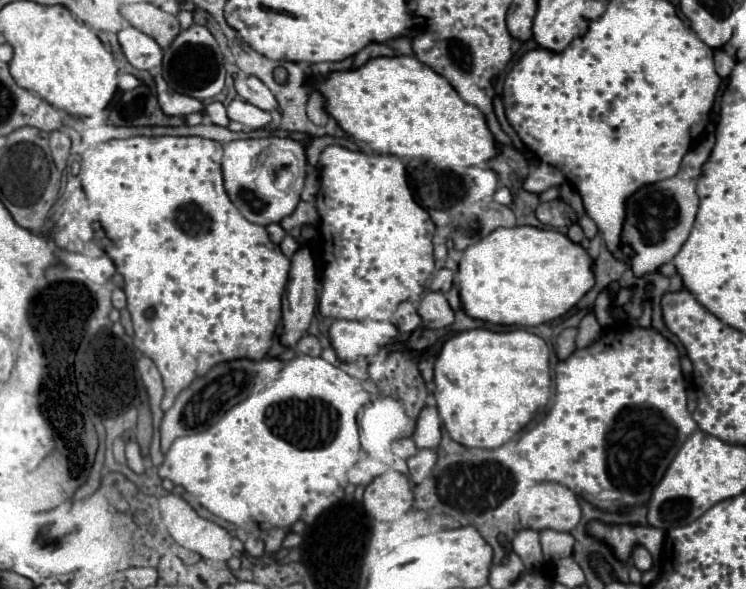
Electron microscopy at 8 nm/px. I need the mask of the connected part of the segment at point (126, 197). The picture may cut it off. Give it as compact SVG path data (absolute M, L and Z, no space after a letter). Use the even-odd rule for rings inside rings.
M132 136L126 140L108 140L108 142L98 144L80 164L78 178L80 178L82 190L88 198L94 238L96 238L98 246L114 260L116 272L122 274L122 278L124 278L124 292L126 292L126 302L128 302L126 308L128 308L128 312L132 316L132 324L134 324L132 342L160 370L164 390L166 390L164 398L162 398L164 412L174 404L174 398L178 396L178 392L182 392L198 376L206 376L206 372L210 372L210 368L214 368L214 364L220 364L226 360L240 360L240 358L262 360L274 342L274 332L280 322L280 300L282 300L282 292L284 292L284 286L288 280L290 260L280 252L280 246L270 240L264 226L248 222L238 212L238 208L230 202L230 198L226 196L220 162L222 162L222 144L214 142L214 140L206 140L200 136L156 136L156 138ZM148 310L154 310L154 314L150 318L146 316Z

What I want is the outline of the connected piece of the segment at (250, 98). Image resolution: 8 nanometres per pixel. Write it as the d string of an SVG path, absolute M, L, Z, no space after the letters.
M236 78L236 90L238 96L250 104L254 104L256 108L264 110L264 112L278 112L280 106L276 102L276 98L272 96L272 92L258 80L258 78Z

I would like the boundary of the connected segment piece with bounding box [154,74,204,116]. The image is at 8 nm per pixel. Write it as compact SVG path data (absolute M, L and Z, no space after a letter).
M160 74L154 76L154 82L156 82L156 90L158 90L158 102L168 116L186 116L190 112L204 112L202 102L194 100L192 96L182 96L182 94L174 92Z

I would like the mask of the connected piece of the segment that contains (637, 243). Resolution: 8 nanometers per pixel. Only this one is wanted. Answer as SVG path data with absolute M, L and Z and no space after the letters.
M710 128L704 140L698 146L692 146L690 152L686 152L682 168L678 170L676 176L654 184L646 184L626 200L626 218L622 224L620 242L622 246L630 246L634 250L634 254L630 256L630 266L636 276L642 276L646 272L656 272L658 266L670 262L686 242L698 210L698 196L694 190L696 180L712 148L714 148L714 132Z

